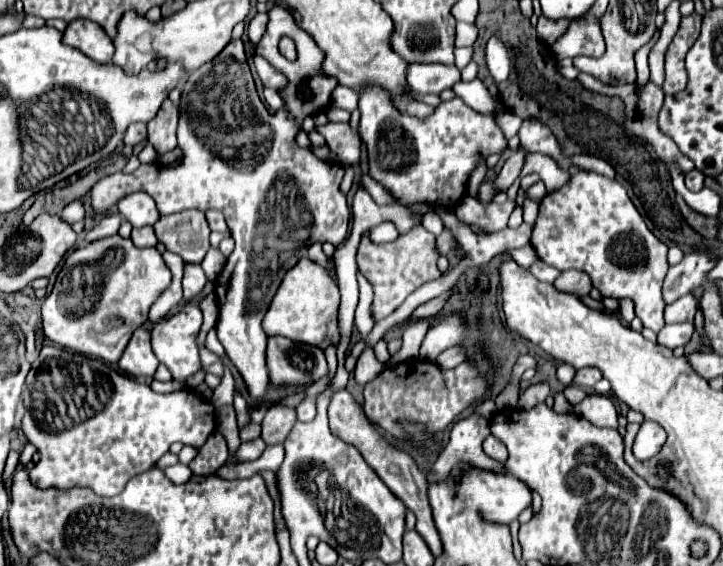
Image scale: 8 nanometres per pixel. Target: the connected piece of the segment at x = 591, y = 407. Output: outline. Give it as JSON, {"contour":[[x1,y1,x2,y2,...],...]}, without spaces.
{"contour":[[589,393,581,403,575,405,575,413,585,417,585,419,589,419,593,425,617,429,617,411,615,411,615,405,605,395]]}

